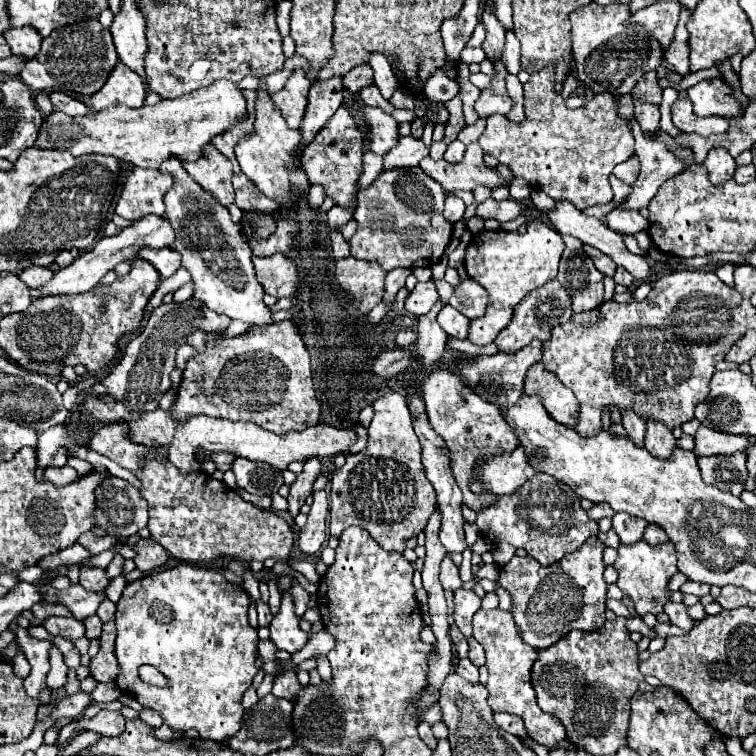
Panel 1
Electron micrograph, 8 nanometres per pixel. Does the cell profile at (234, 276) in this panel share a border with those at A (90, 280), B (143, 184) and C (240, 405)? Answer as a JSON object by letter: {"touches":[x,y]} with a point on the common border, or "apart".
{"A":{"touches":[171,228]},"B":{"touches":[166,190]},"C":{"touches":[261,324]}}

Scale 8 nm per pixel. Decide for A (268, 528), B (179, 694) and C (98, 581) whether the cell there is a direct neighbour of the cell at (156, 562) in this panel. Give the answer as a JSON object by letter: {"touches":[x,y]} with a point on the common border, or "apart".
{"A":{"touches":[161,545]},"B":{"touches":[153,571]},"C":"apart"}

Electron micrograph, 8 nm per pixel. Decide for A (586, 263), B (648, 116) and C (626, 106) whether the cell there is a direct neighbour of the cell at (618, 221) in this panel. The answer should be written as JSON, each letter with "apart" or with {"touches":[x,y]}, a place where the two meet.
{"A":"apart","B":"apart","C":{"touches":[628,209]}}

